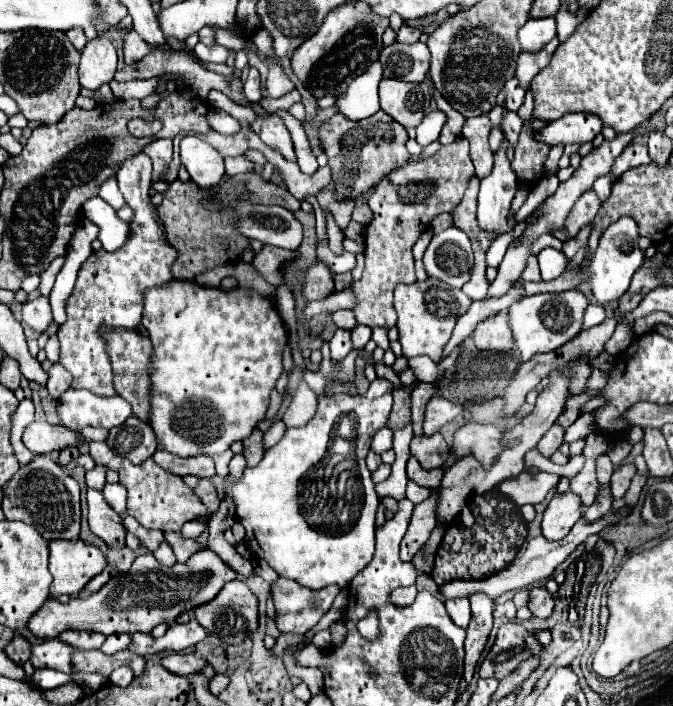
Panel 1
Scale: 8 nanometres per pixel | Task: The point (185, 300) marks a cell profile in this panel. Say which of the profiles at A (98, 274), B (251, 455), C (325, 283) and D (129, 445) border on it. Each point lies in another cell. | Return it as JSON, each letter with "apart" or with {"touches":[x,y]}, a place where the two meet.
{"A":{"touches":[144,296]},"B":{"touches":[249,433]},"C":"apart","D":{"touches":[154,433]}}

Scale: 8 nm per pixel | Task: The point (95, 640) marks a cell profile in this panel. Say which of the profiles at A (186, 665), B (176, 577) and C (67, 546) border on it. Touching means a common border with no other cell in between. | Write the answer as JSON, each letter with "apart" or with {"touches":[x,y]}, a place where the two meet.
{"A":"apart","B":{"touches":[84,630]},"C":"apart"}

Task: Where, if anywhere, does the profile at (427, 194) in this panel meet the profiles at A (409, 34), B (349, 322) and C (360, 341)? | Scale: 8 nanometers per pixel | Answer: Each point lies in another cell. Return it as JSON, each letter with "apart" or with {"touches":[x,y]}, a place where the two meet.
{"A":"apart","B":{"touches":[354,316]},"C":{"touches":[365,325]}}

